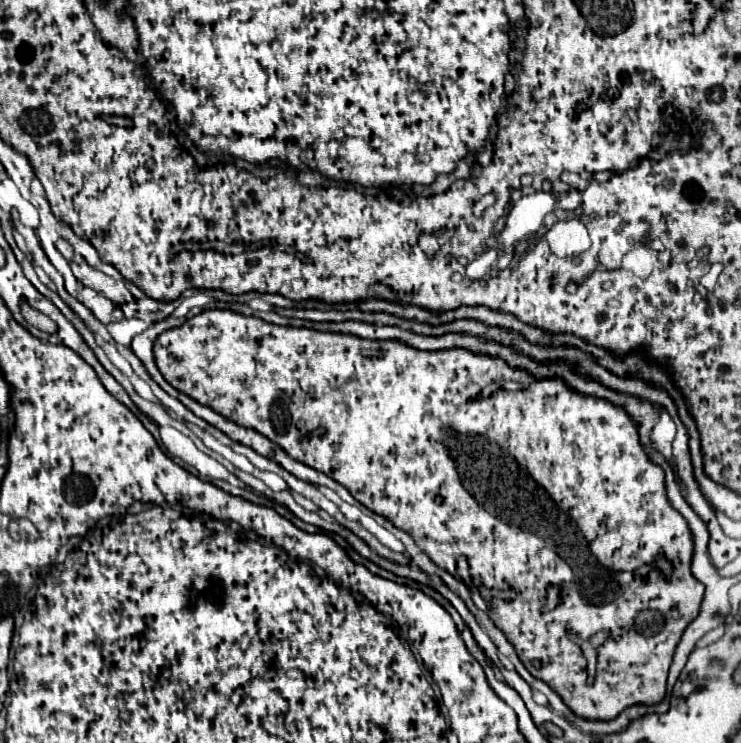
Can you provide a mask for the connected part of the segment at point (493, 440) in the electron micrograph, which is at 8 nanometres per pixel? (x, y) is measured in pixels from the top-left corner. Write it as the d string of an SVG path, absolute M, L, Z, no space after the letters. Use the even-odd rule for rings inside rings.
M204 310L198 316L186 320L182 326L162 332L154 342L154 358L166 382L178 392L192 396L196 402L212 408L214 412L220 412L222 416L228 416L228 420L244 428L252 428L262 436L268 436L268 440L284 448L284 452L288 452L288 456L292 456L294 460L300 460L302 464L308 464L310 468L316 468L336 482L344 484L344 488L348 488L348 492L352 492L352 496L360 504L384 516L396 528L408 532L416 540L418 548L442 570L456 574L458 556L466 556L470 574L476 582L484 584L486 588L518 592L514 600L490 600L488 616L492 616L492 622L504 632L504 636L508 636L508 642L516 648L518 658L528 668L528 672L532 672L532 676L536 676L538 680L544 680L578 716L586 720L614 720L624 708L630 708L632 704L658 704L666 696L666 678L676 644L680 642L684 628L688 628L688 624L700 614L704 584L700 584L690 574L692 532L688 528L688 522L684 520L684 516L680 516L680 512L672 508L672 504L668 504L668 496L664 496L664 470L658 464L650 462L640 442L638 422L634 422L634 418L622 406L616 406L604 398L584 396L578 390L570 388L558 376L538 380L528 370L512 368L498 356L474 354L466 348L424 352L400 340L384 340L374 344L350 334L276 326L262 318L244 316L232 310ZM374 350L378 350L378 356L368 356L368 352ZM284 406L288 408L290 416L284 416ZM542 488L554 504L542 504ZM658 556L664 556L672 564L670 580L666 580L662 568L654 566L654 560ZM644 566L648 566L650 570L646 574L640 574ZM550 584L558 586L558 604L552 610L546 610L546 592ZM568 630L586 640L596 632L610 634L610 638L598 648L598 668L594 682L588 682L586 660L580 646L572 646Z

